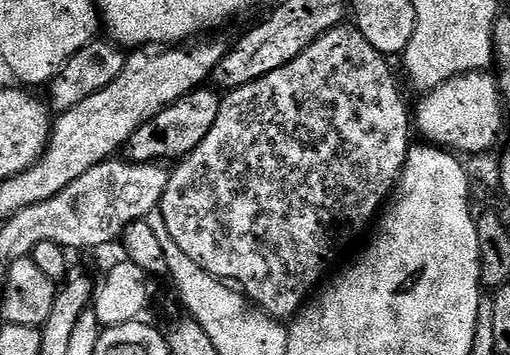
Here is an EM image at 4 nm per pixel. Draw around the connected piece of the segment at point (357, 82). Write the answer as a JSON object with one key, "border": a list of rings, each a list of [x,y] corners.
{"border":[[[341,25],[313,41],[289,64],[242,88],[229,90],[223,96],[218,117],[210,133],[206,133],[202,145],[191,151],[187,159],[177,166],[180,168],[168,176],[166,193],[158,209],[166,221],[166,229],[170,229],[170,237],[174,237],[174,245],[178,245],[178,249],[182,249],[182,253],[186,253],[186,257],[190,257],[190,261],[197,263],[206,273],[239,288],[265,315],[277,321],[291,320],[309,296],[321,286],[320,278],[331,269],[340,250],[351,239],[358,238],[367,229],[368,222],[370,227],[373,220],[381,214],[404,171],[408,148],[413,142],[414,127],[410,122],[410,109],[408,113],[408,107],[400,96],[400,87],[396,84],[388,63],[389,60],[366,41],[357,26]]]}

